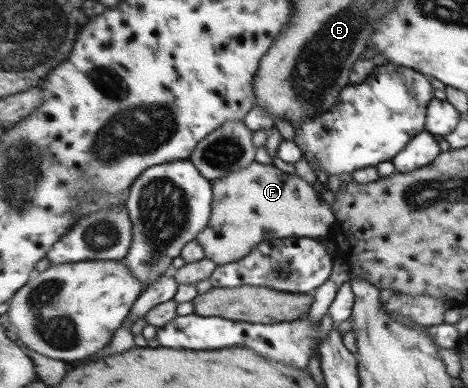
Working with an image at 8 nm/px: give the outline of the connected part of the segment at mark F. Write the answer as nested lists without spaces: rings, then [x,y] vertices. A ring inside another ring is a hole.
[[[253,161],[248,167],[228,174],[228,177],[214,180],[213,187],[215,199],[211,221],[207,229],[199,234],[197,240],[204,247],[206,258],[212,259],[218,265],[228,265],[248,257],[260,242],[272,238],[325,237],[329,239],[337,228],[335,211],[321,195],[318,195],[317,188],[298,174],[284,173],[273,164]]]

